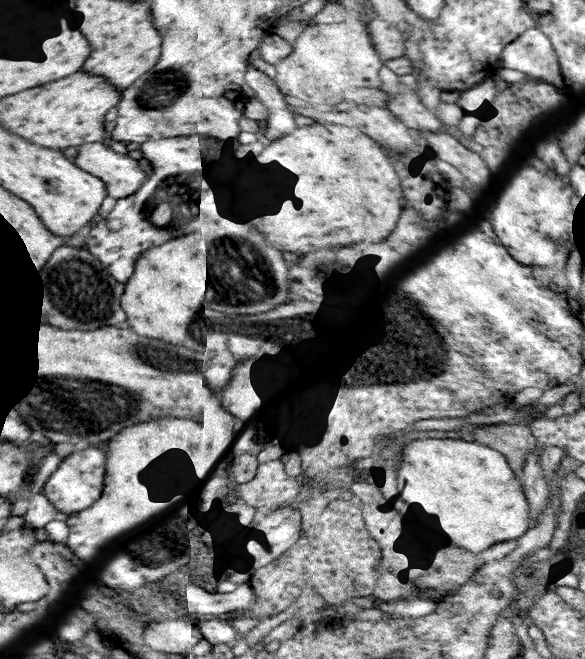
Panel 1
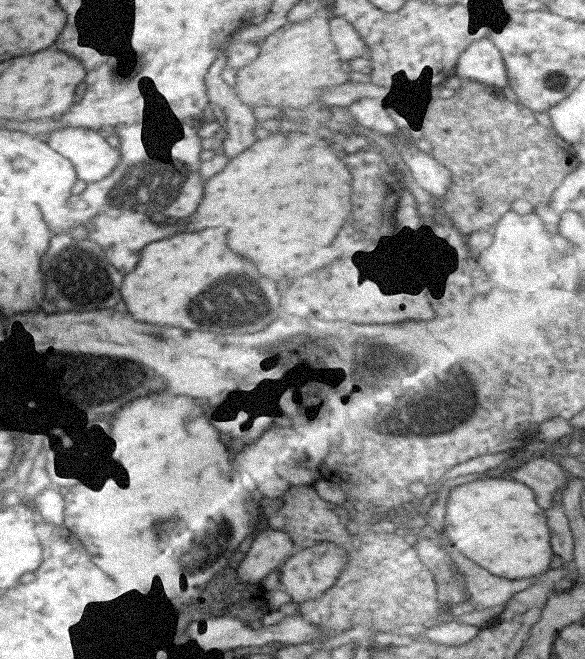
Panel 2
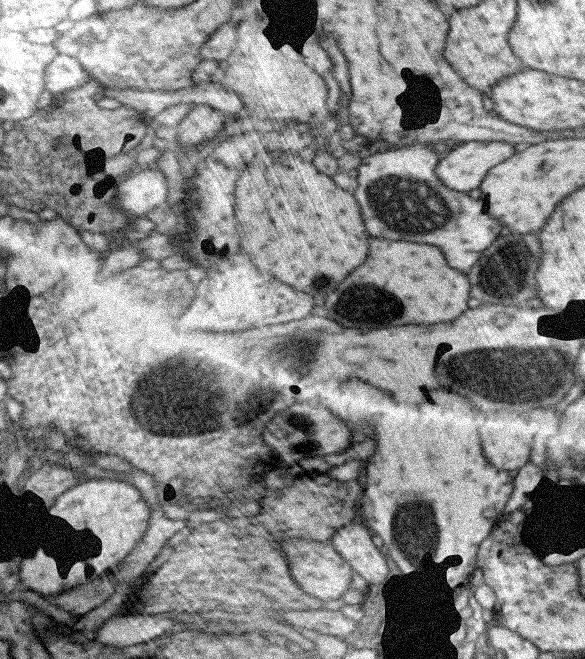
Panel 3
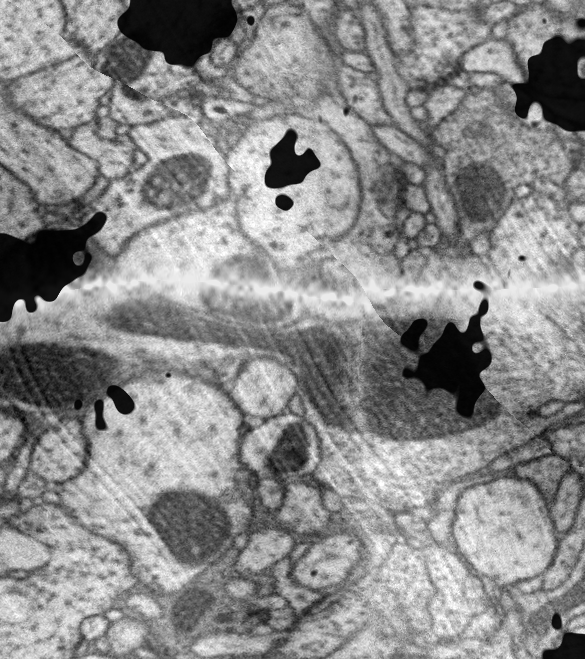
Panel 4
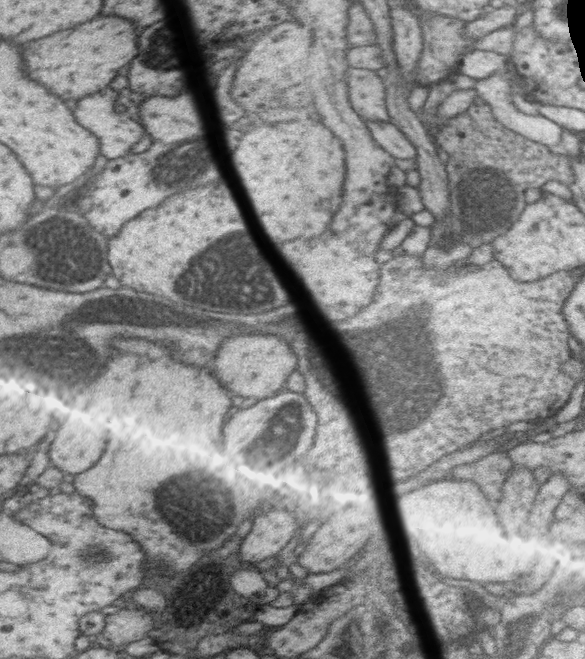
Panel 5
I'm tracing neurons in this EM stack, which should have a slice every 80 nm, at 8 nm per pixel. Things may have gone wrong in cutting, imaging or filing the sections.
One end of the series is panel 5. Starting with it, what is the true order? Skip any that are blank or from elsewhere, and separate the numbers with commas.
5, 4, 1, 2, 3

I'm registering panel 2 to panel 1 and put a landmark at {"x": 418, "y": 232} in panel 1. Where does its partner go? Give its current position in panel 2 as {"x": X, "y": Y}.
{"x": 364, "y": 229}

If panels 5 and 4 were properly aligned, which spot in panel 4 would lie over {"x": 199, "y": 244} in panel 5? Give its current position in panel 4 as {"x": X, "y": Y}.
{"x": 207, "y": 260}

